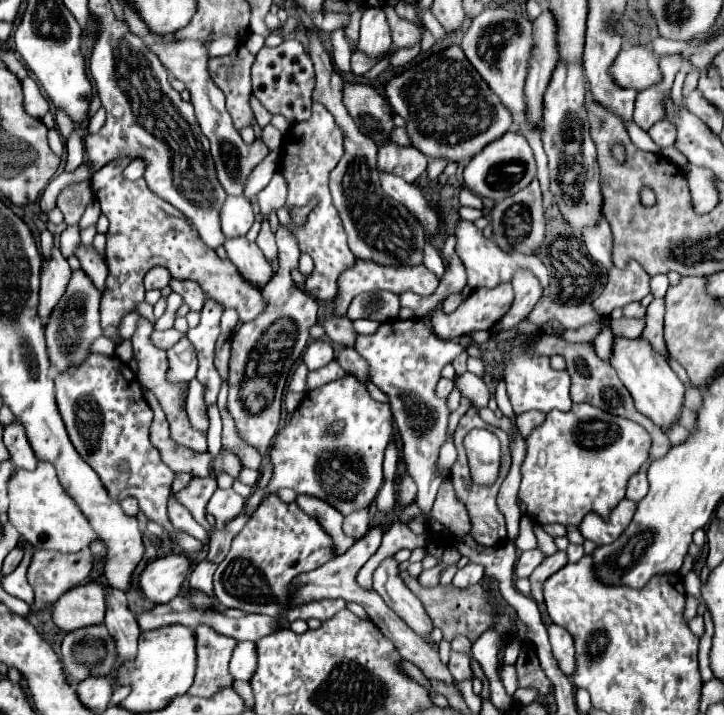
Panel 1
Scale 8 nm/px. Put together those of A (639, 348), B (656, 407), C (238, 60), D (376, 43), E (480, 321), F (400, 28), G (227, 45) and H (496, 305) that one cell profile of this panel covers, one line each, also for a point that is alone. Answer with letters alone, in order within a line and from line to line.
A B
C
D
E H
F
G

